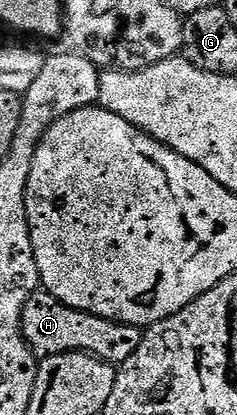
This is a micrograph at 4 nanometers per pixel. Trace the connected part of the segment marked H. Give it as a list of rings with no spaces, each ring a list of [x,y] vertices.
[[[46,292],[31,295],[23,313],[23,335],[36,359],[48,358],[50,354],[91,354],[102,362],[118,368],[123,365],[141,344],[144,331],[138,326],[114,322],[89,312],[81,312]]]

